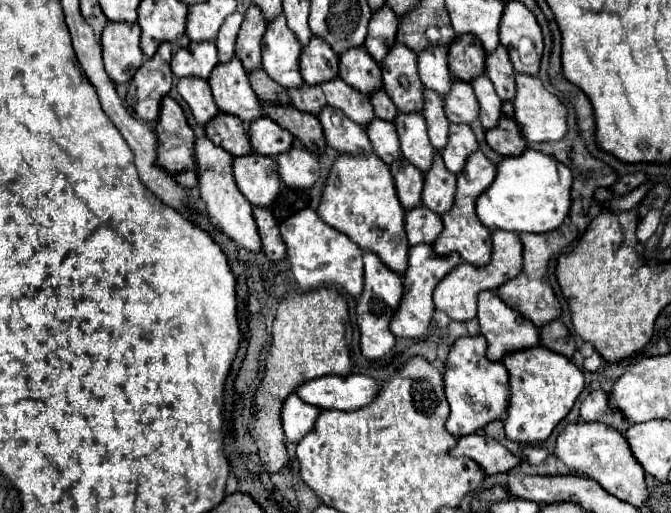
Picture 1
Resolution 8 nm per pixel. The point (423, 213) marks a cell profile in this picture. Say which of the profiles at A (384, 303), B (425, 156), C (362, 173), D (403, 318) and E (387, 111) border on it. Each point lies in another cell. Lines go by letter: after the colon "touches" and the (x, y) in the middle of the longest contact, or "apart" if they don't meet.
A: apart
B: apart
C: touches (405, 230)
D: touches (422, 243)
E: apart

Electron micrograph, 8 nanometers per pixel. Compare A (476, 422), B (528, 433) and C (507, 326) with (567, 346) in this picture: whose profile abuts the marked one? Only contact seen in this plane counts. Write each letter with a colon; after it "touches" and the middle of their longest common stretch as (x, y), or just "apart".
A: apart
B: touches (555, 352)
C: touches (539, 336)

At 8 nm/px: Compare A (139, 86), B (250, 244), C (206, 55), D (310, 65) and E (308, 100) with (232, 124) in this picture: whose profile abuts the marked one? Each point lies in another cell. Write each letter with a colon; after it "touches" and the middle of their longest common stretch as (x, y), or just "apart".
A: apart
B: touches (219, 146)
C: apart
D: apart
E: apart

